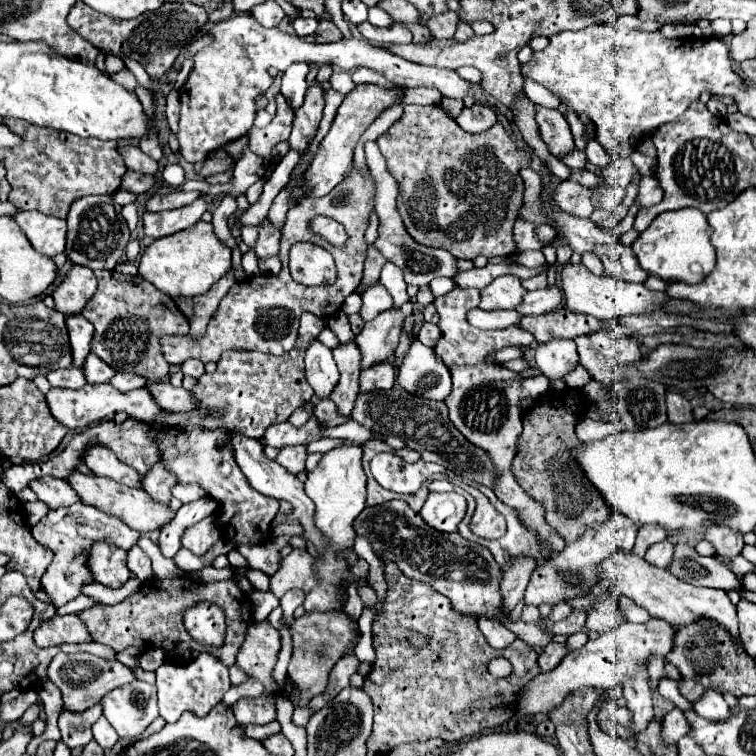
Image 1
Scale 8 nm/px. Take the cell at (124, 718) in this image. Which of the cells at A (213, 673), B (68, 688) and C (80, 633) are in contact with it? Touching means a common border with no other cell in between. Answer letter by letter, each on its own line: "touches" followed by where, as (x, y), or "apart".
A: touches (157, 699)
B: touches (113, 689)
C: apart

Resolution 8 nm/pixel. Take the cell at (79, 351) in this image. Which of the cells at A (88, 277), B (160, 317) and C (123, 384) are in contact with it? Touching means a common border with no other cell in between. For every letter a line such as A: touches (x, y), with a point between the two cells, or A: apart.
A: touches (74, 314)
B: touches (93, 330)
C: apart

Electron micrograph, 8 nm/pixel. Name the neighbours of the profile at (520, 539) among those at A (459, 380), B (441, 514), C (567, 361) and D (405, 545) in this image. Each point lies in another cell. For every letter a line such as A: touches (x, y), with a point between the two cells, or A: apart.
A: touches (523, 524)
B: touches (463, 517)
C: apart
D: touches (481, 545)

